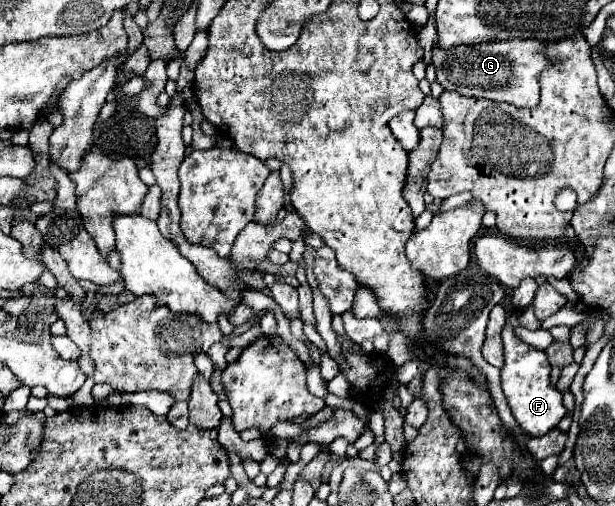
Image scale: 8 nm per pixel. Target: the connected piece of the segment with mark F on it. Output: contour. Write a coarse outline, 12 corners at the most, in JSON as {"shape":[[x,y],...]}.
{"shape":[[502,328],[502,390],[526,434],[566,414],[550,362]]}

